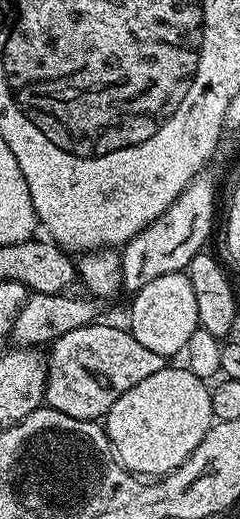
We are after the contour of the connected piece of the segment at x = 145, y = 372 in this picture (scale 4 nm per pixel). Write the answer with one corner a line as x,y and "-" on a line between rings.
95,320
84,328
75,328
73,332
64,332
55,342
49,343
46,359
46,396
45,405
51,406
56,412
64,412
64,416
76,416
76,420
105,419
112,404
128,392
128,388
136,388
140,380
153,376
155,372
165,370
168,360
160,356
160,352
152,352
140,344
136,336
132,336
129,329
118,326
105,326
102,320

